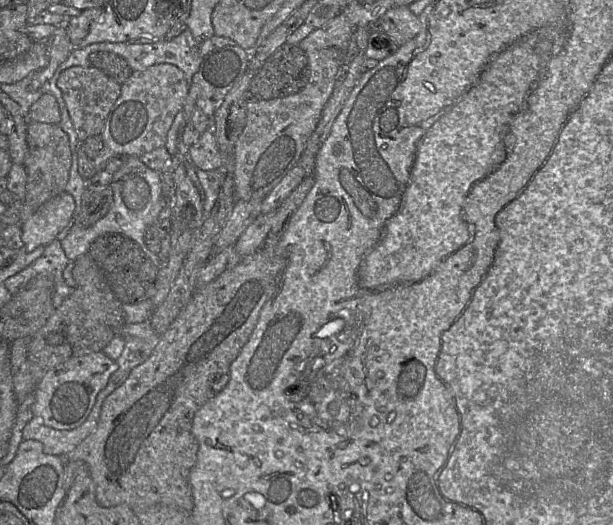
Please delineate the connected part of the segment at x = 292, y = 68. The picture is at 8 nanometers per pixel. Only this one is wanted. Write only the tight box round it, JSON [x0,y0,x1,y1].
[246,43,309,101]

